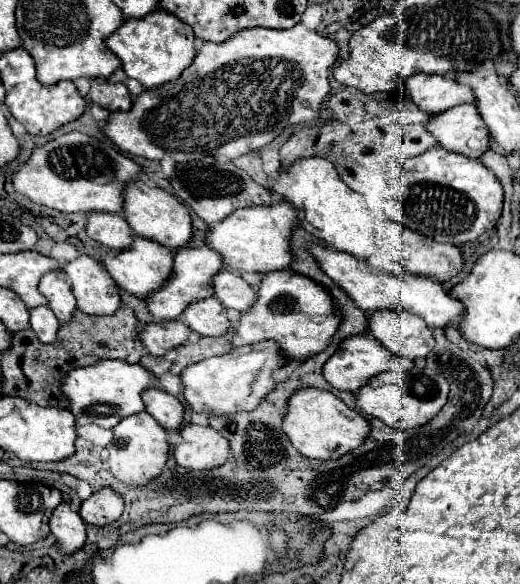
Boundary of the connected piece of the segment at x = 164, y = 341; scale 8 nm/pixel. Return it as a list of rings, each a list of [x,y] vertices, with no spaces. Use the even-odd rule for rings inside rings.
[[[180,319],[148,323],[140,329],[140,341],[150,355],[164,355],[172,347],[180,347],[188,341],[190,327]]]

